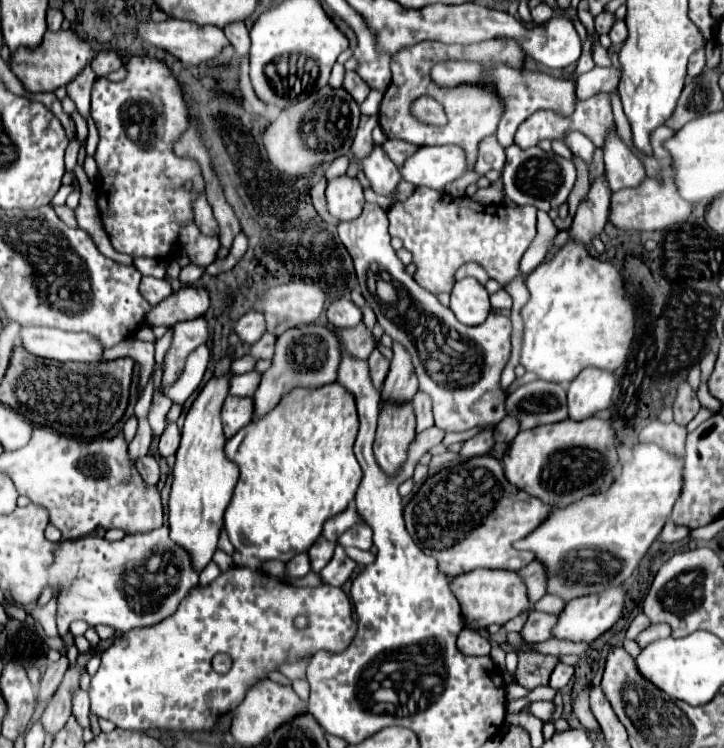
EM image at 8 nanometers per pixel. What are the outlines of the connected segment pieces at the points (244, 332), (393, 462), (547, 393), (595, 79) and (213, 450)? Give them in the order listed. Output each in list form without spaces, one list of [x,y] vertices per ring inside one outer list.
[[[248,311],[236,321],[234,333],[240,337],[242,343],[252,345],[266,333],[266,323],[262,323],[262,315],[258,315],[258,311]]]
[[[406,403],[406,407],[386,407],[386,411],[382,411],[374,441],[374,457],[384,473],[396,475],[402,469],[414,437],[414,411],[410,403]]]
[[[546,381],[526,383],[506,397],[506,415],[518,419],[520,431],[558,423],[568,417],[566,387]]]
[[[594,67],[588,73],[582,73],[576,79],[576,95],[580,99],[588,99],[590,95],[596,93],[612,93],[614,89],[618,89],[622,71],[620,67]]]
[[[228,377],[210,379],[198,397],[194,399],[184,427],[182,441],[176,451],[176,463],[172,469],[172,489],[168,499],[168,525],[170,539],[180,545],[192,561],[194,571],[202,571],[218,549],[222,531],[222,517],[232,499],[238,483],[238,467],[224,455],[224,431],[220,421],[220,407],[228,395]]]

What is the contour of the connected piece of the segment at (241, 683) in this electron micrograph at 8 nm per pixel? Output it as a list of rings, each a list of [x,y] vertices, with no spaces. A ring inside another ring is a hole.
[[[234,567],[216,577],[208,587],[194,587],[190,595],[180,603],[178,611],[158,623],[158,627],[142,627],[130,631],[130,635],[118,637],[104,653],[96,675],[92,677],[88,695],[90,711],[96,717],[112,721],[126,731],[146,729],[182,729],[202,731],[212,729],[220,715],[232,711],[254,679],[264,679],[268,671],[280,663],[298,661],[302,651],[340,651],[350,645],[356,635],[356,621],[352,617],[352,605],[346,593],[338,587],[292,587],[270,579],[264,573],[254,573],[248,567]],[[294,617],[308,617],[306,629],[294,627]],[[226,653],[232,657],[228,673],[220,675],[212,669],[212,657]]]

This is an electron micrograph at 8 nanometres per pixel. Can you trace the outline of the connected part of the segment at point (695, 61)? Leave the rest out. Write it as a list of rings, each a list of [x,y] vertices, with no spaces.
[[[702,49],[702,51],[696,51],[690,57],[690,63],[688,63],[688,79],[696,79],[704,71],[704,65],[706,65],[706,59],[704,59],[704,49]]]

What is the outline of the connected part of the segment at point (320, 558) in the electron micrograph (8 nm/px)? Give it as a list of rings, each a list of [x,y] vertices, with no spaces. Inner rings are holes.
[[[320,537],[314,543],[314,547],[310,547],[310,551],[308,551],[310,563],[312,563],[312,571],[318,573],[332,559],[332,553],[334,553],[334,543],[326,543],[326,539]]]

